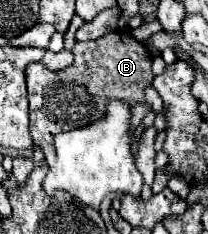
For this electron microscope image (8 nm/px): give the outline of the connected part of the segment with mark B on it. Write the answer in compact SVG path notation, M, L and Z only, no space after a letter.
M112 31L100 39L76 43L74 57L76 63L62 71L50 71L42 63L30 63L26 67L28 101L30 105L38 105L30 109L30 133L34 143L42 147L48 165L54 163L52 139L58 133L80 129L102 119L110 99L122 99L128 105L144 101L144 87L154 79L150 71L152 55L126 31Z

